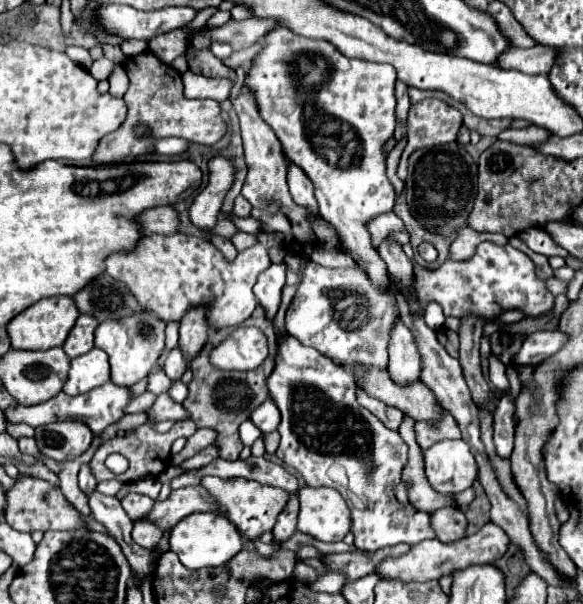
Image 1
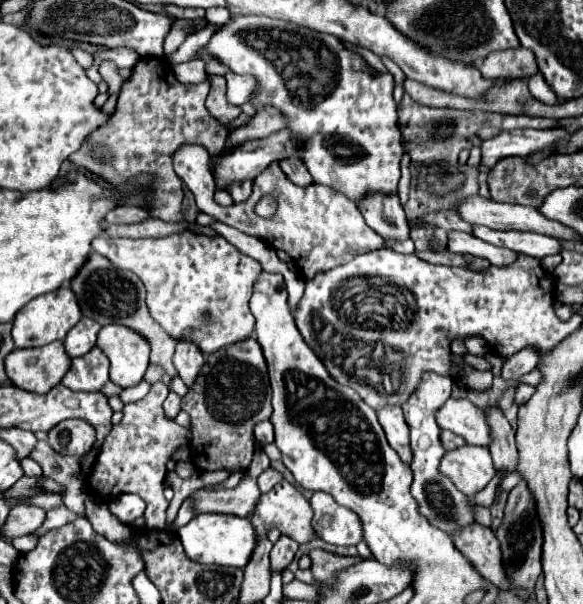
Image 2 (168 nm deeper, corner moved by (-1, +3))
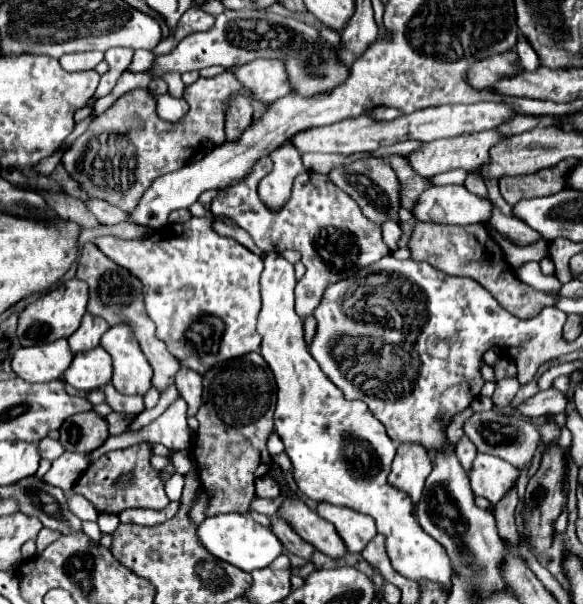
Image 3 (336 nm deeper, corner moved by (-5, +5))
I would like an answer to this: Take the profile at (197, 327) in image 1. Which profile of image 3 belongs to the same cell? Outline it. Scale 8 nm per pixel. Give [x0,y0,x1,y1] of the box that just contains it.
[175,368,201,416]

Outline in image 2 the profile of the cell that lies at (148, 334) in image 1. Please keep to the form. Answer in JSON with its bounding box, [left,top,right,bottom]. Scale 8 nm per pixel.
[97,324,149,388]

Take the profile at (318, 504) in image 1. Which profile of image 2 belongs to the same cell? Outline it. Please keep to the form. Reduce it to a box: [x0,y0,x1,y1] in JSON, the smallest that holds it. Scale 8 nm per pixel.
[313,492,363,546]

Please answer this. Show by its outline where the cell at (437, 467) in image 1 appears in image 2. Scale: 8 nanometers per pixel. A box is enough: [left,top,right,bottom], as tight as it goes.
[441,444,495,498]

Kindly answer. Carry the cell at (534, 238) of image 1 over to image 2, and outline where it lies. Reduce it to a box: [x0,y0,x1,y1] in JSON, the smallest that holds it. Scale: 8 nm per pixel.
[471,226,561,260]

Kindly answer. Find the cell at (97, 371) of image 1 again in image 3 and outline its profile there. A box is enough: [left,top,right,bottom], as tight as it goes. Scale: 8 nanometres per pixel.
[63,346,111,392]

